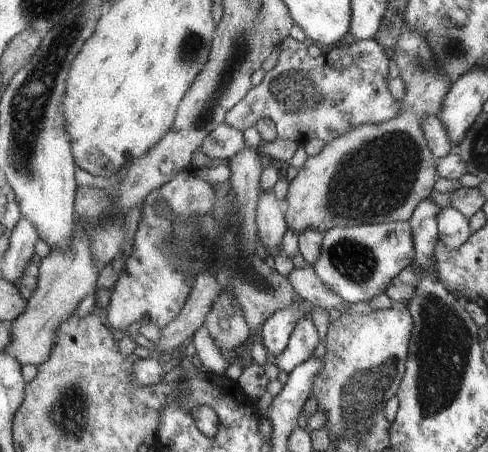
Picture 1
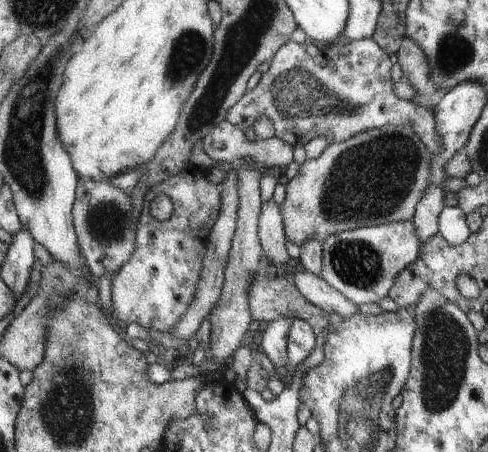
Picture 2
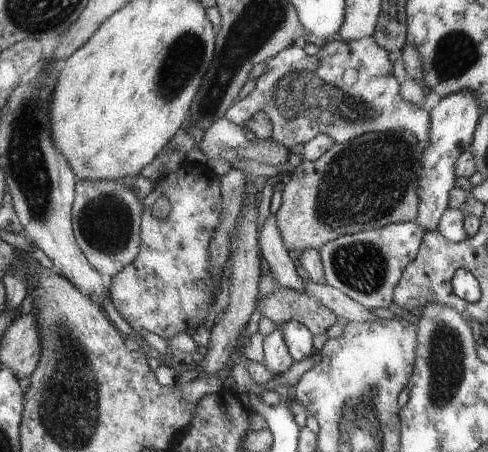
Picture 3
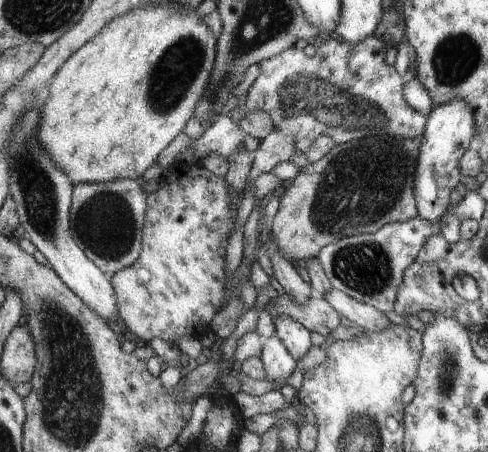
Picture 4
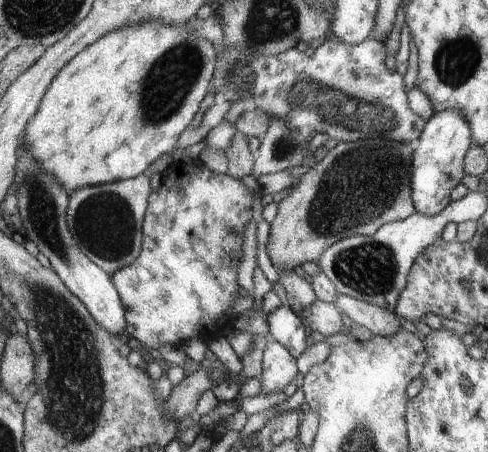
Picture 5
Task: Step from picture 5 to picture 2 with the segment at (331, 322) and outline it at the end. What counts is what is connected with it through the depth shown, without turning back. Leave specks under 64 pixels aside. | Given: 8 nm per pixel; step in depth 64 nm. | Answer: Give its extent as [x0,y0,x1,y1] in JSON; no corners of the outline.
[249,270,329,334]

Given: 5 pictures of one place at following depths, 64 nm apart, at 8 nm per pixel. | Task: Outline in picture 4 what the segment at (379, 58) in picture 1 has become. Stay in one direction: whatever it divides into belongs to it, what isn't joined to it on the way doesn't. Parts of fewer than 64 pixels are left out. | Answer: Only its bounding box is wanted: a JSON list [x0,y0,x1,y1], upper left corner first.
[229,34,429,144]

